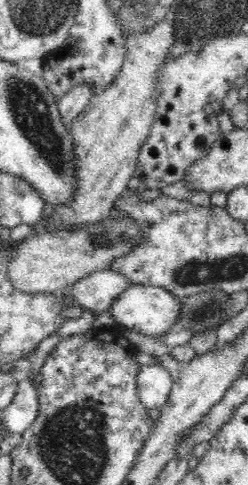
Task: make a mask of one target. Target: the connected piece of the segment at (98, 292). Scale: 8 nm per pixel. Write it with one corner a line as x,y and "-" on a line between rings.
99,270
77,280
69,293
74,303
84,310
100,313
109,311
114,300
125,292
132,282
125,275
111,270

